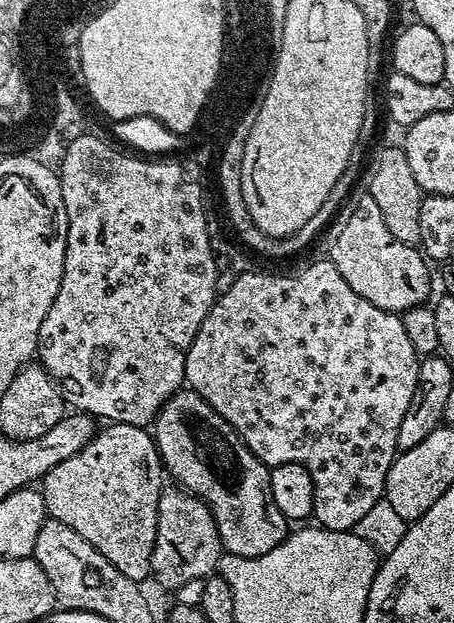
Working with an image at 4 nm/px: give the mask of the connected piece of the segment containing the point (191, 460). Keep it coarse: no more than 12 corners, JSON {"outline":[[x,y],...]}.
{"outline":[[196,391],[152,423],[165,473],[206,503],[225,553],[286,539],[271,467]]}

